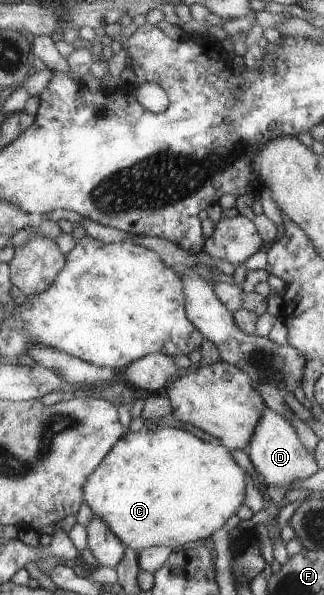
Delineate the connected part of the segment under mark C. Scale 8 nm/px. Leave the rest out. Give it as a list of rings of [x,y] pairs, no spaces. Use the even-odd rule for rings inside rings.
[[[167,424],[128,432],[112,448],[100,467],[90,474],[85,485],[85,502],[122,543],[138,553],[154,546],[181,550],[197,541],[209,542],[214,531],[226,528],[226,521],[236,515],[247,498],[248,475],[230,452],[222,443],[215,445],[202,441],[186,430]]]

